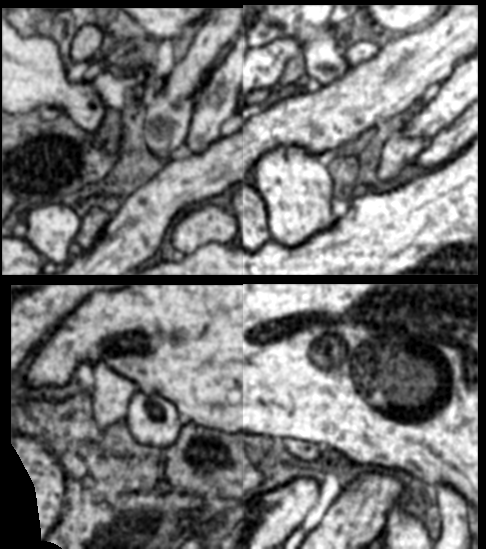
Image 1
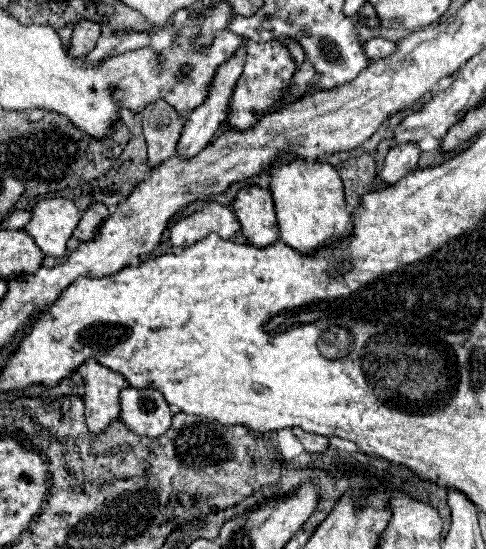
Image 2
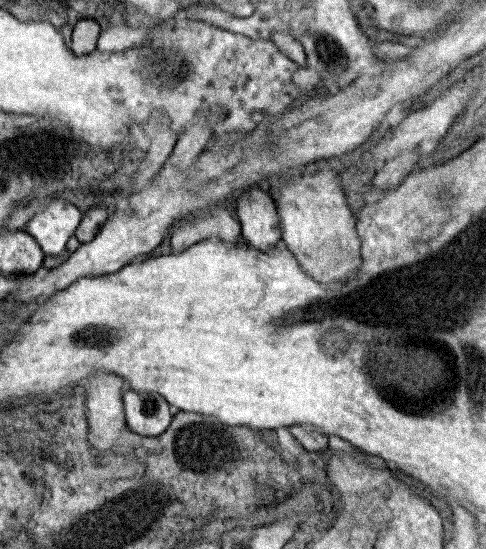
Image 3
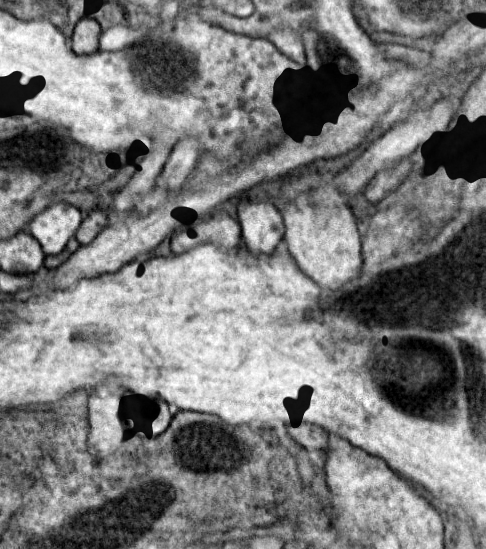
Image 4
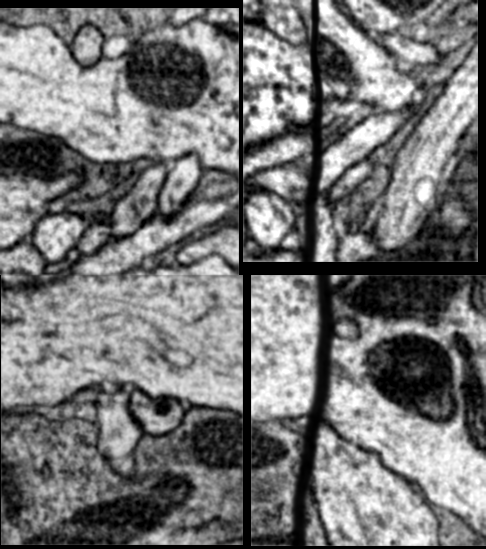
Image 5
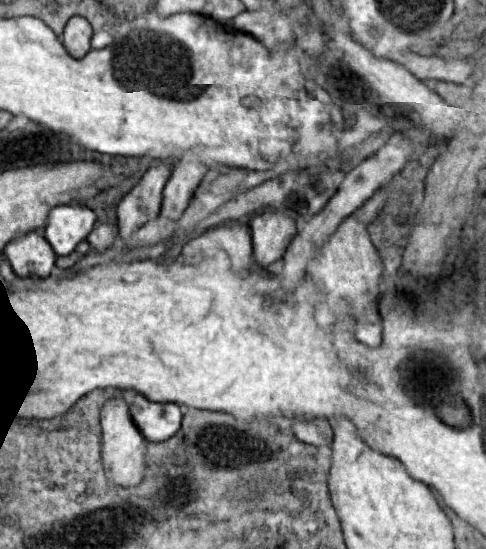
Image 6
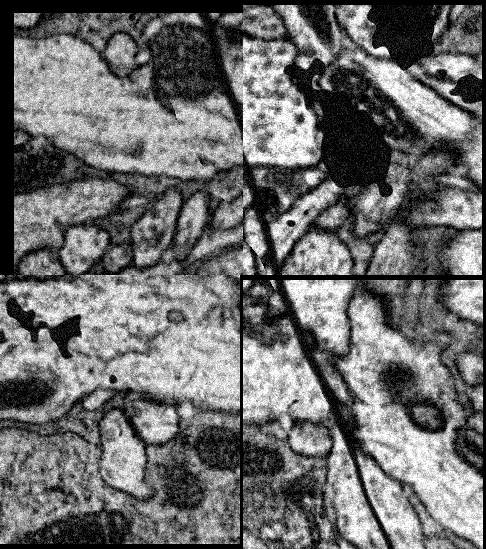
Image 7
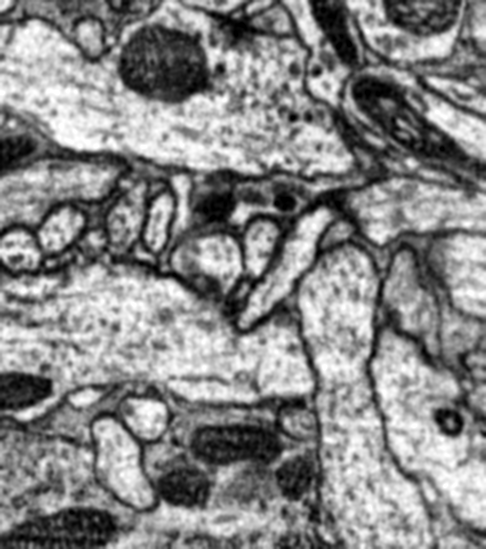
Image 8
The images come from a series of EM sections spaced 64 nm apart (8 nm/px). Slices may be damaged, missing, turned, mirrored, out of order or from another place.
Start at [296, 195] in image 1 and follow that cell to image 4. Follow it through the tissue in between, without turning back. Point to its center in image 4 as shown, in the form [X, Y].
[320, 227]

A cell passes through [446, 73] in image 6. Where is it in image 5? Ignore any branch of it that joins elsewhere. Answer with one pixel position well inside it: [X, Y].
[405, 49]

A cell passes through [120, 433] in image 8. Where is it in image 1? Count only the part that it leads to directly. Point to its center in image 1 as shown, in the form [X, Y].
[112, 393]

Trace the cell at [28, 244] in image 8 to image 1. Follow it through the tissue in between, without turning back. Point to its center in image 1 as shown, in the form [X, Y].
[9, 261]

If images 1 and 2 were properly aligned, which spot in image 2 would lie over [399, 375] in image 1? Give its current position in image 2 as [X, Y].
[407, 366]

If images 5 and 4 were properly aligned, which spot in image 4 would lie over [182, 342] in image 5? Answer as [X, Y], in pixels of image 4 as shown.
[170, 346]

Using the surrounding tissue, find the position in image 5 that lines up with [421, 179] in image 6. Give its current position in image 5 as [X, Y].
[386, 165]

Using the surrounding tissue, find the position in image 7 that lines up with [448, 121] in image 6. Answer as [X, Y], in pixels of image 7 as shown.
[423, 118]

